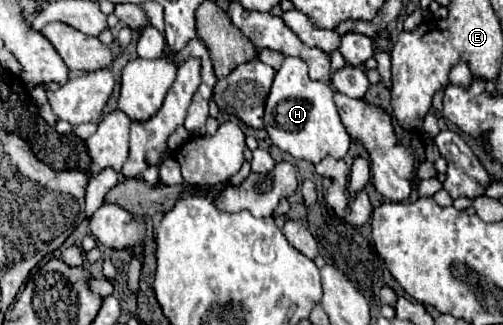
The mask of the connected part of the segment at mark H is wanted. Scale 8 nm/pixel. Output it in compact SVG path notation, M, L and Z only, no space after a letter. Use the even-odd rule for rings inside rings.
M284 58L282 68L274 76L274 84L266 100L264 122L274 146L292 154L294 158L302 158L312 164L318 164L326 156L340 160L350 146L350 136L340 122L332 88L328 84L310 80L308 66L302 58Z

